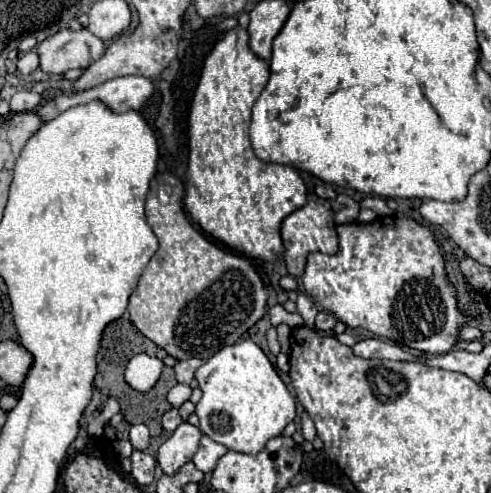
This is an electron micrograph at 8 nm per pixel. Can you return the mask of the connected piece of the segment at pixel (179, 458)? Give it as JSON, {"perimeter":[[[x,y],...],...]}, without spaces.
{"perimeter":[[[182,422],[172,436],[158,450],[158,464],[166,474],[174,474],[178,466],[184,466],[192,460],[198,450],[202,438],[202,430],[190,422]]]}

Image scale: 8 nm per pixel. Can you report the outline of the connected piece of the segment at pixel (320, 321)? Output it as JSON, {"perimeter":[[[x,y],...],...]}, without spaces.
{"perimeter":[[[324,310],[318,312],[318,316],[316,316],[316,328],[318,330],[332,330],[334,324],[336,324],[336,318],[330,312],[324,312]]]}

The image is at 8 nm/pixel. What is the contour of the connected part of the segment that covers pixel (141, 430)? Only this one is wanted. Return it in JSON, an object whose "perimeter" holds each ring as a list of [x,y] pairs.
{"perimeter":[[[134,424],[130,430],[130,442],[136,450],[146,450],[150,446],[150,434],[146,424]]]}

